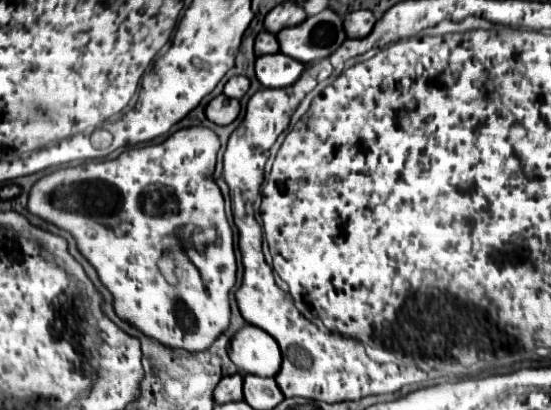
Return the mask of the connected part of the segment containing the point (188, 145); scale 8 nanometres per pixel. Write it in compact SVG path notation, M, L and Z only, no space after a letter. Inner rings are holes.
M187 127L175 131L159 145L147 145L123 151L113 161L83 163L53 171L39 179L29 195L29 211L69 231L77 239L79 251L97 269L99 279L115 297L115 313L141 329L145 335L187 351L205 351L229 325L229 289L235 285L235 253L233 233L225 217L223 195L213 181L215 159L219 151L217 135L207 127ZM163 229L175 229L179 233L181 249L193 267L199 271L201 287L171 285L159 271L157 239Z

